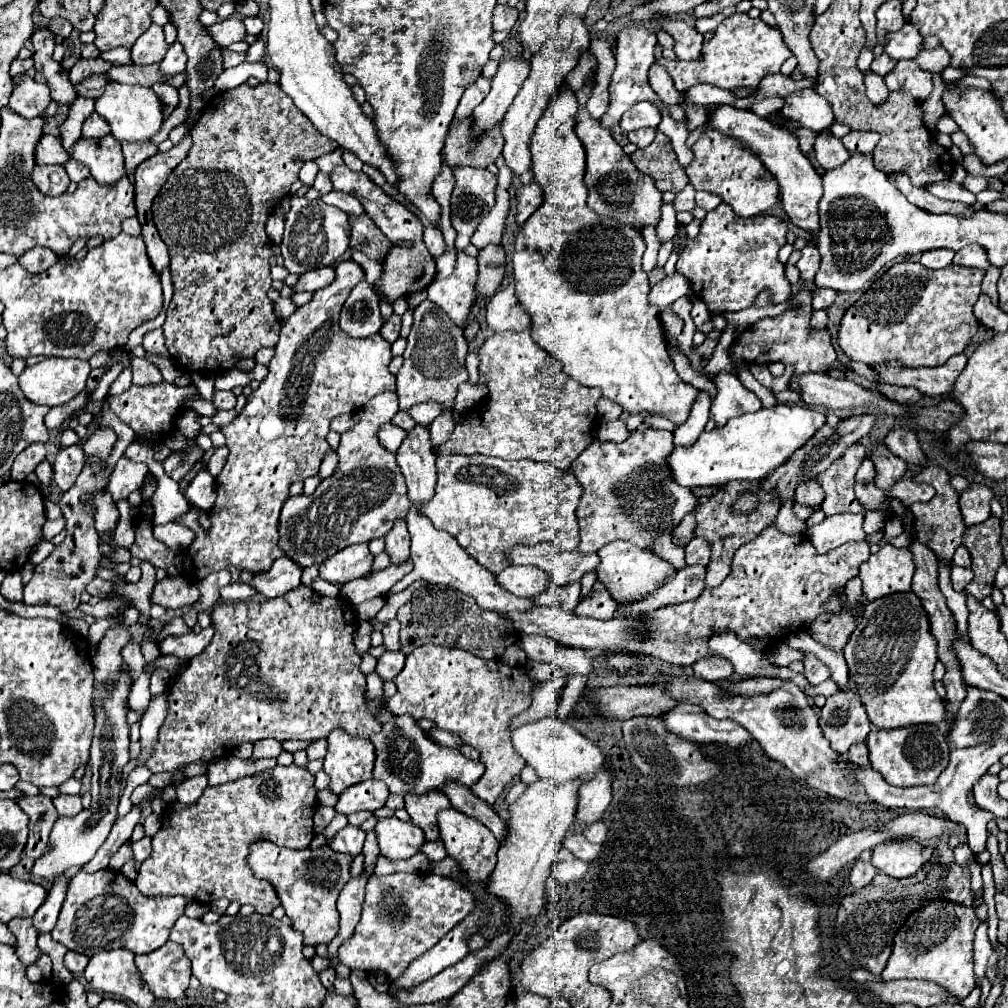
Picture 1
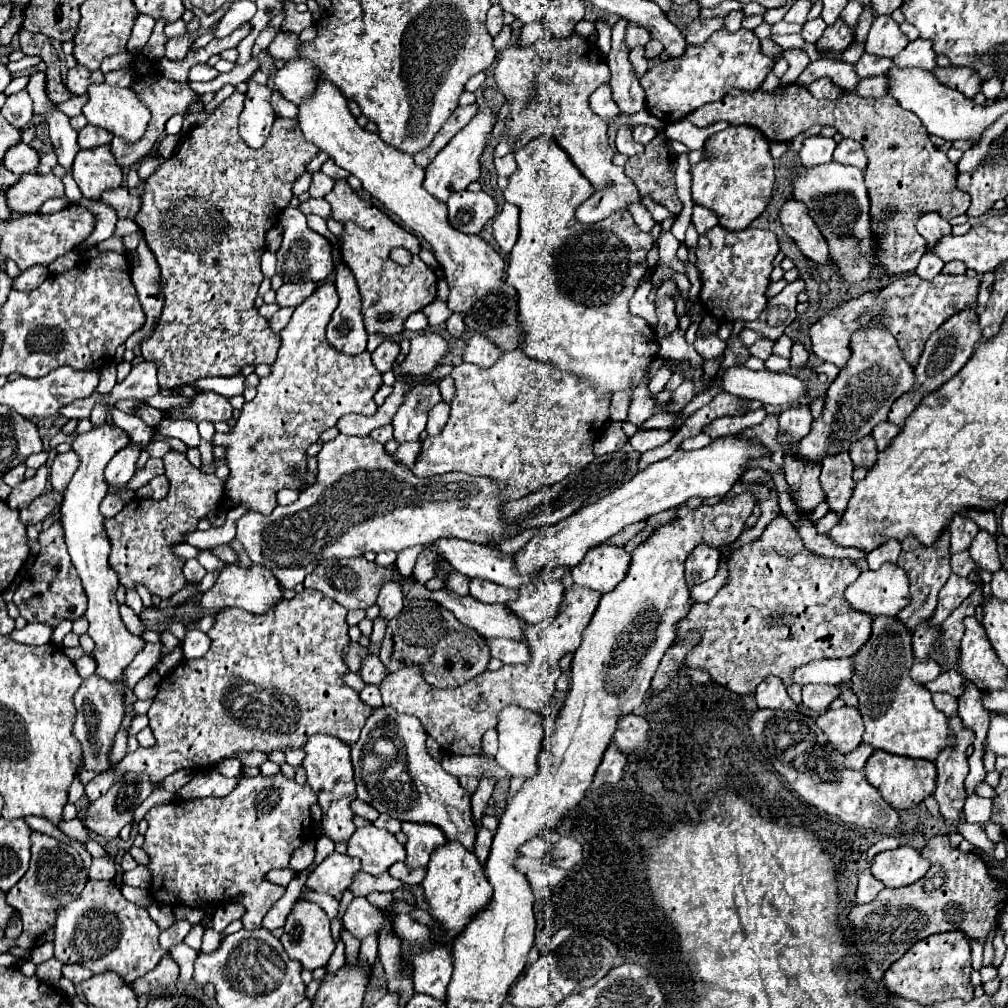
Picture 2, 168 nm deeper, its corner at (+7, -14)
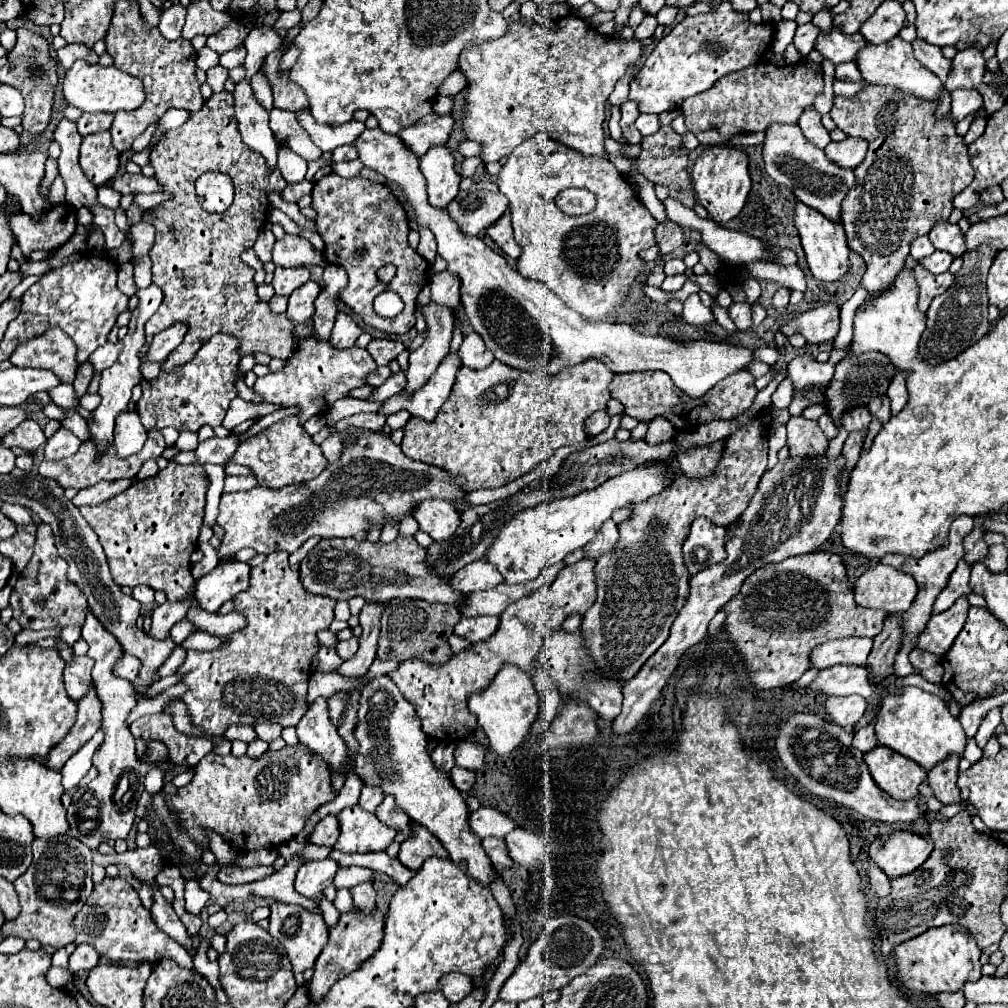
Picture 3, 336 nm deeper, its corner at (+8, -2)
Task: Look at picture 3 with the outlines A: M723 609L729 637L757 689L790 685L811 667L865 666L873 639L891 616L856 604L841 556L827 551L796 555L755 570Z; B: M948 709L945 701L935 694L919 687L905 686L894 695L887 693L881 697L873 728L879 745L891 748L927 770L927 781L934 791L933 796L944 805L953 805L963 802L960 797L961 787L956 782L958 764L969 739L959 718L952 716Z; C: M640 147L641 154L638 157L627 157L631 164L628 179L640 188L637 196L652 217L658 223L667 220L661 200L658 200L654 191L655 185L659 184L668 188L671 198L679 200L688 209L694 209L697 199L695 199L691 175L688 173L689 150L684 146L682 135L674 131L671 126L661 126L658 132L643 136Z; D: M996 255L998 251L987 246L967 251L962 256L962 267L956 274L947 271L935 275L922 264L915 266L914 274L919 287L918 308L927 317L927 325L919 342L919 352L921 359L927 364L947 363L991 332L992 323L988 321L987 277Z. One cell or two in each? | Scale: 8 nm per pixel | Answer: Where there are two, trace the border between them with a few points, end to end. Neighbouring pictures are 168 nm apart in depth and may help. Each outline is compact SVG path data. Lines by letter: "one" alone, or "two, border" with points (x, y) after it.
A: two, border (872, 639), (865, 636), (851, 636), (824, 641), (810, 652), (809, 661), (812, 666)
B: two, border (960, 758), (952, 754), (927, 771)
C: two, border (637, 157), (635, 160), (637, 169), (654, 185)
D: two, border (955, 274), (950, 286), (930, 302), (925, 312)

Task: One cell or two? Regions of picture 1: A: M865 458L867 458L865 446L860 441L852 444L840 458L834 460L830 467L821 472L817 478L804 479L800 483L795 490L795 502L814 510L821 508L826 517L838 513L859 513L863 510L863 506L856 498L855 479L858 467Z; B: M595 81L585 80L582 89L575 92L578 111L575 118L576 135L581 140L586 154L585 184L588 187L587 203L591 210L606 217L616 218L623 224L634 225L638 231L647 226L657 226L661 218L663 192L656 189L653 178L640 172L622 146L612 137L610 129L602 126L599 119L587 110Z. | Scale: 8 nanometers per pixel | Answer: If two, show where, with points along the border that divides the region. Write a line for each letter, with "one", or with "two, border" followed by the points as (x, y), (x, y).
A: two, border (817, 478), (819, 486), (824, 493), (823, 500), (819, 505), (820, 507)
B: one

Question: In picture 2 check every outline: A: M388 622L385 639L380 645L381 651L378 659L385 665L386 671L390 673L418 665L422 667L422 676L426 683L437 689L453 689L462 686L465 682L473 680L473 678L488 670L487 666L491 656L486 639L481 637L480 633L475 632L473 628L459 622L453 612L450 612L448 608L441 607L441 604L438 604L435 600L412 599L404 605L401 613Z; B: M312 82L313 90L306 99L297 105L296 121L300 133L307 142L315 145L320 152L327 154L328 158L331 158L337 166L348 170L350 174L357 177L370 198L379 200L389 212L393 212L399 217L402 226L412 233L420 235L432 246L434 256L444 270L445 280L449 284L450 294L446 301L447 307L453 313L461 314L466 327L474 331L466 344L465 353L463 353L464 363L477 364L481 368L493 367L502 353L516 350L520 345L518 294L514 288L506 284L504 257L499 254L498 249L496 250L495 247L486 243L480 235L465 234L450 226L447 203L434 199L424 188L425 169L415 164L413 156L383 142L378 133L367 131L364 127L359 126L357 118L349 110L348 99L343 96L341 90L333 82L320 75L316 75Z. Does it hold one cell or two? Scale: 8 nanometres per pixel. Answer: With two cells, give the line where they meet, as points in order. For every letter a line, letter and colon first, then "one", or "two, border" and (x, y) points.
A: one
B: two, border (474, 331), (479, 330), (483, 332), (502, 352)

